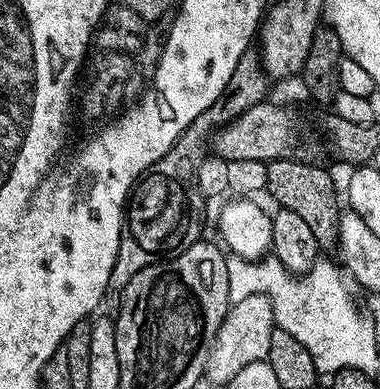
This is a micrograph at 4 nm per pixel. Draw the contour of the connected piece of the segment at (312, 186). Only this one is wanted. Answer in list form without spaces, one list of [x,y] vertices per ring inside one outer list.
[[[300,157],[273,159],[267,169],[267,194],[272,194],[283,210],[298,213],[298,217],[306,221],[321,249],[335,248],[340,238],[341,196],[340,199],[336,196],[336,183],[322,168],[312,163],[303,163],[302,160]]]

